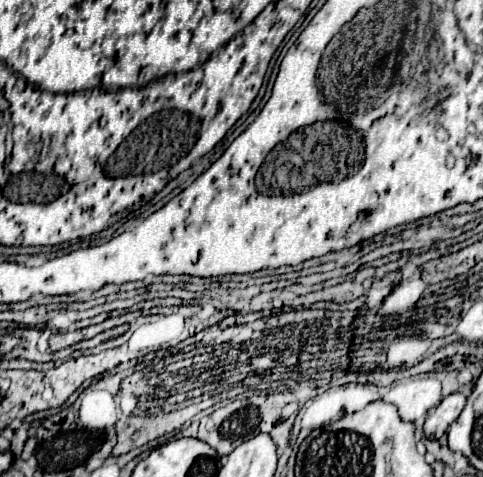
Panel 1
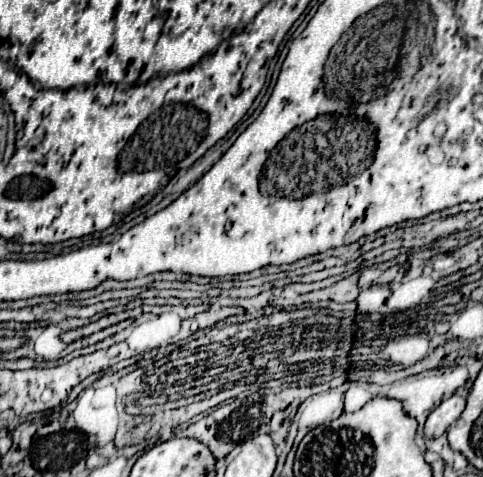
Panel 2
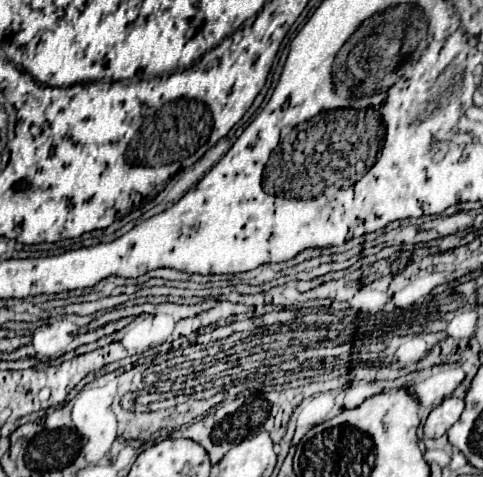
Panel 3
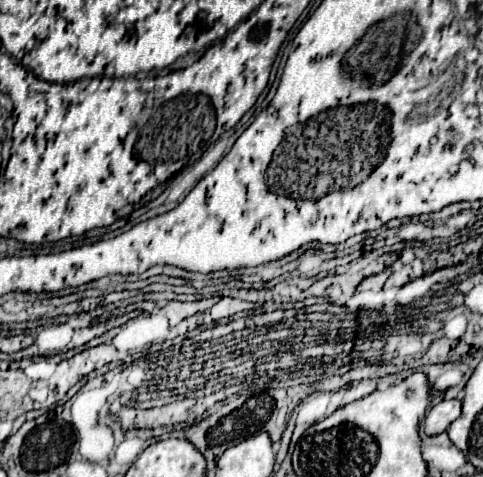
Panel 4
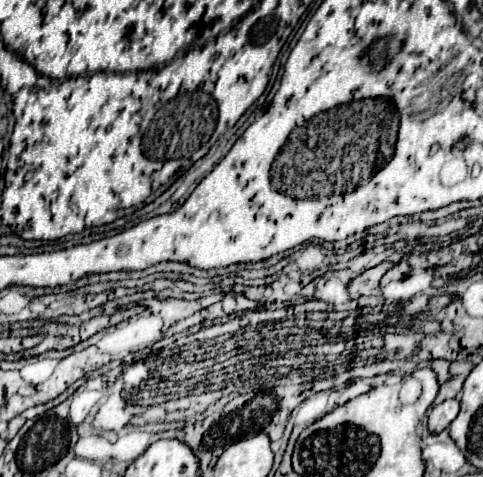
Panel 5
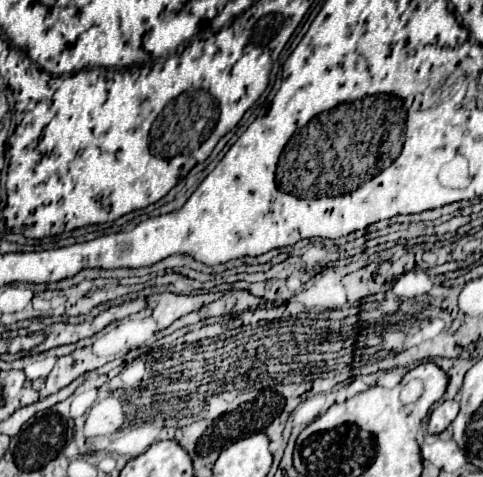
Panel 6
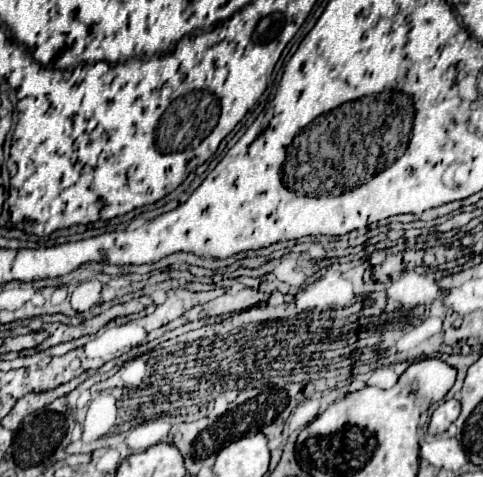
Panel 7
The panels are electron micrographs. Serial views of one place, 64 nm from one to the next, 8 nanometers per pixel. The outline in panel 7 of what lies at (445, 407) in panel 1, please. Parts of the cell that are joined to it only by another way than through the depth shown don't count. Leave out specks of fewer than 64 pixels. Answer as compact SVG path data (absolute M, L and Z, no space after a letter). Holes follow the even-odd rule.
M444 400L432 414L430 424L428 424L428 432L430 434L442 434L448 430L448 426L458 418L460 414L460 402L458 400Z

